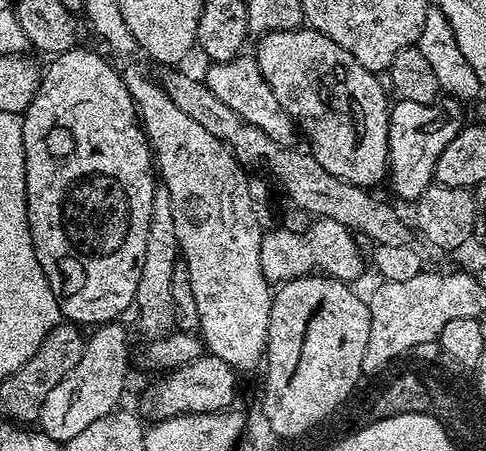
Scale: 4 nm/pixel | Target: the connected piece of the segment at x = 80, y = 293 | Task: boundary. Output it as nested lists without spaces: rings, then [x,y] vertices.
[[[74,48],[56,55],[48,67],[44,67],[41,83],[35,92],[35,100],[25,109],[21,118],[23,132],[23,148],[25,149],[25,199],[27,200],[27,216],[29,231],[33,237],[35,256],[47,276],[47,284],[51,284],[51,292],[55,292],[57,303],[61,309],[62,319],[82,327],[96,327],[98,324],[112,323],[120,319],[125,309],[134,305],[139,288],[139,276],[143,268],[143,255],[147,252],[147,228],[151,224],[151,200],[155,185],[155,159],[149,148],[149,139],[137,117],[137,105],[133,103],[131,92],[127,92],[122,71],[116,70],[108,57],[103,58],[91,50]]]

